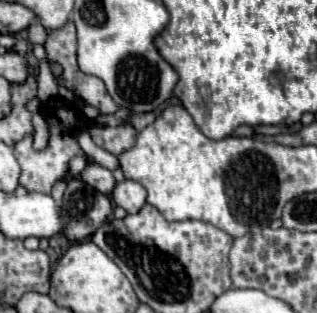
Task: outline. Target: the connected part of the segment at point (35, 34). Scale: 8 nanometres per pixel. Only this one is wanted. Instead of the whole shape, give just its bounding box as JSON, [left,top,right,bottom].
[28,22,48,44]

